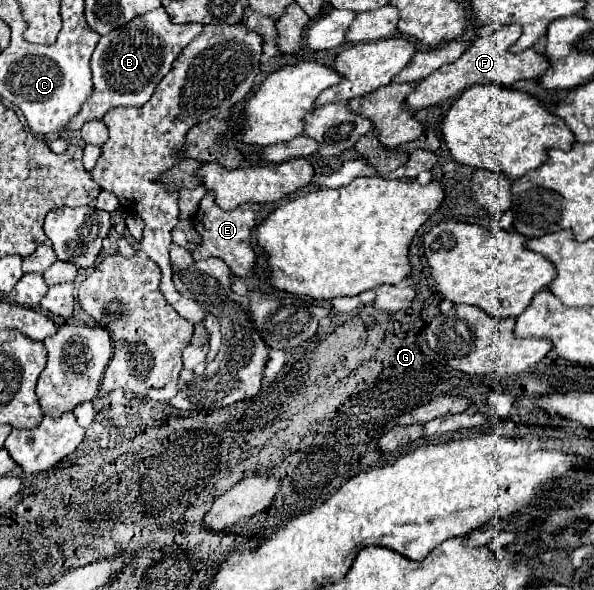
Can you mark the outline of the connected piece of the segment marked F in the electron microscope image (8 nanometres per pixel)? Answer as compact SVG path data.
M510 24L510 26L498 28L496 32L492 32L488 36L476 38L470 44L470 48L462 54L462 58L458 58L452 64L446 64L446 66L438 68L428 78L424 78L424 80L418 82L416 90L406 98L408 108L420 110L420 108L436 106L436 104L440 104L444 100L450 100L452 96L458 96L460 92L464 92L466 88L470 88L474 84L512 86L518 80L540 78L548 70L548 58L544 56L544 52L540 48L528 48L528 50L518 52L518 54L510 52L512 44L520 38L520 32L522 32L520 24Z

